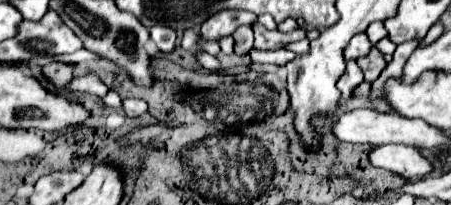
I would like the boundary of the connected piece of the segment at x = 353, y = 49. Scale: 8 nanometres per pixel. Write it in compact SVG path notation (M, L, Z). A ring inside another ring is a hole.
M365 33L355 35L351 39L351 43L347 45L347 49L345 49L345 59L347 61L357 61L357 59L361 59L361 55L367 55L367 51L371 51L371 47L373 45L369 43L369 39L367 39Z

